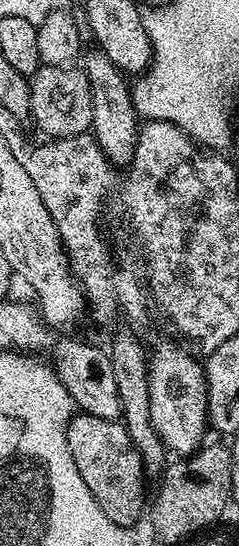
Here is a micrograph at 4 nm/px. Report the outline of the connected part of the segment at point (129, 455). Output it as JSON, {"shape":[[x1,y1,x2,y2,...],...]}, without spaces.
{"shape":[[77,412,69,421,67,444,75,459,75,468,79,468,79,476,83,476,83,484,91,488,91,496,95,496,97,506,103,508,107,520,122,528,136,527,147,509,147,475,124,425,117,420,103,420,99,416]]}

